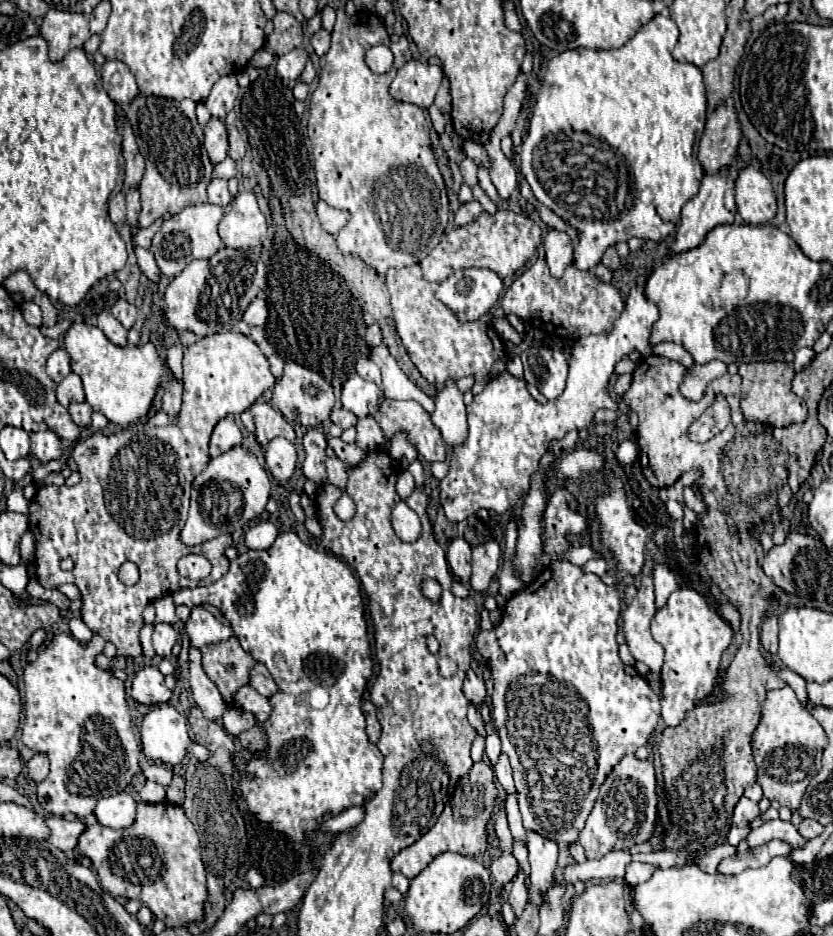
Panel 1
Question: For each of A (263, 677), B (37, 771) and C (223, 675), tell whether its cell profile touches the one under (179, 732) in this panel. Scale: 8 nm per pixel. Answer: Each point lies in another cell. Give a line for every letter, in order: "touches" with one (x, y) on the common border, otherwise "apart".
A: apart
B: apart
C: apart

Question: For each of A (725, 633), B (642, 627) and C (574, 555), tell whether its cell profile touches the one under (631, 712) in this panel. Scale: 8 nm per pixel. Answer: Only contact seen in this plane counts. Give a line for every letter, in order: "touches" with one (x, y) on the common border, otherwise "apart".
A: touches (661, 710)
B: touches (620, 616)
C: touches (569, 560)

